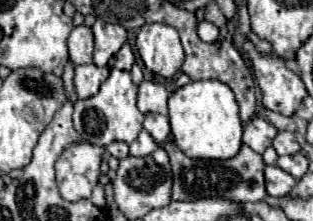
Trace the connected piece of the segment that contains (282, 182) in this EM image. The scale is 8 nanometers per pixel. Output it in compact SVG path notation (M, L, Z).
M277 166L265 168L265 186L267 186L269 196L285 196L293 190L295 184L297 184L297 180L291 174L287 174L285 170L281 170Z

